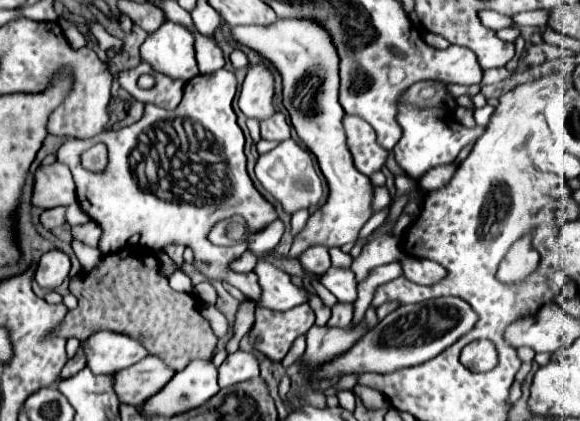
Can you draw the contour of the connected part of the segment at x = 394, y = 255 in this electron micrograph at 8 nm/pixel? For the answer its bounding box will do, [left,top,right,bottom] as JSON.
[351,235,405,281]

